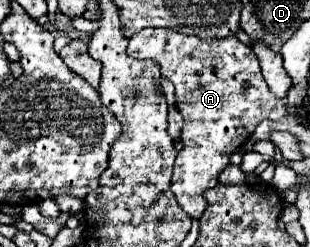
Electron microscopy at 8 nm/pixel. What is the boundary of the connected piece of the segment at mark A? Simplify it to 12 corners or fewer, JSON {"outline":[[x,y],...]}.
{"outline":[[144,29],[184,117],[172,193],[200,219],[204,191],[264,121],[286,115],[252,49]]}

